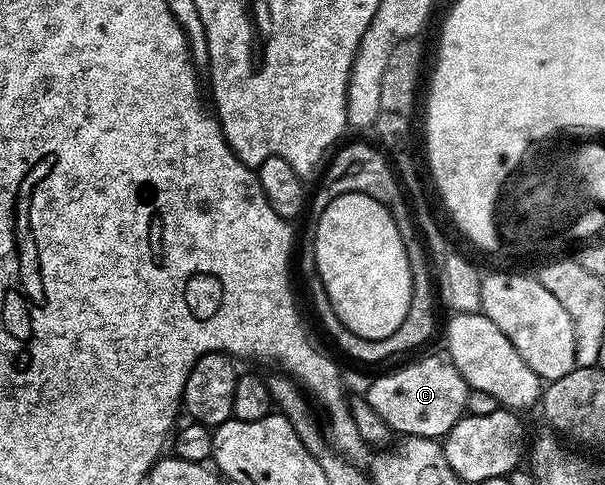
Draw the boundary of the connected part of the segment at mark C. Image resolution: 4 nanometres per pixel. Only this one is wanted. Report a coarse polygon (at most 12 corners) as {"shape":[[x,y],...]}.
{"shape":[[419,359],[368,385],[392,432],[442,440],[467,411],[451,360]]}

